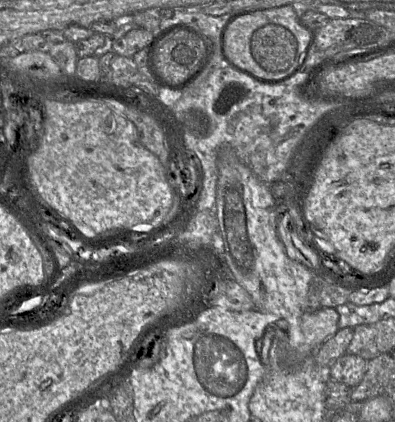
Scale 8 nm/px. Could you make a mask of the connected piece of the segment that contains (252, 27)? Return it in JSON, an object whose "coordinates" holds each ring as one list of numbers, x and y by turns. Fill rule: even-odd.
{"coordinates":[[292,5,236,14,223,33,223,55,237,69,244,69,257,77,281,81,291,76,301,54,313,41,313,33,298,18]]}

